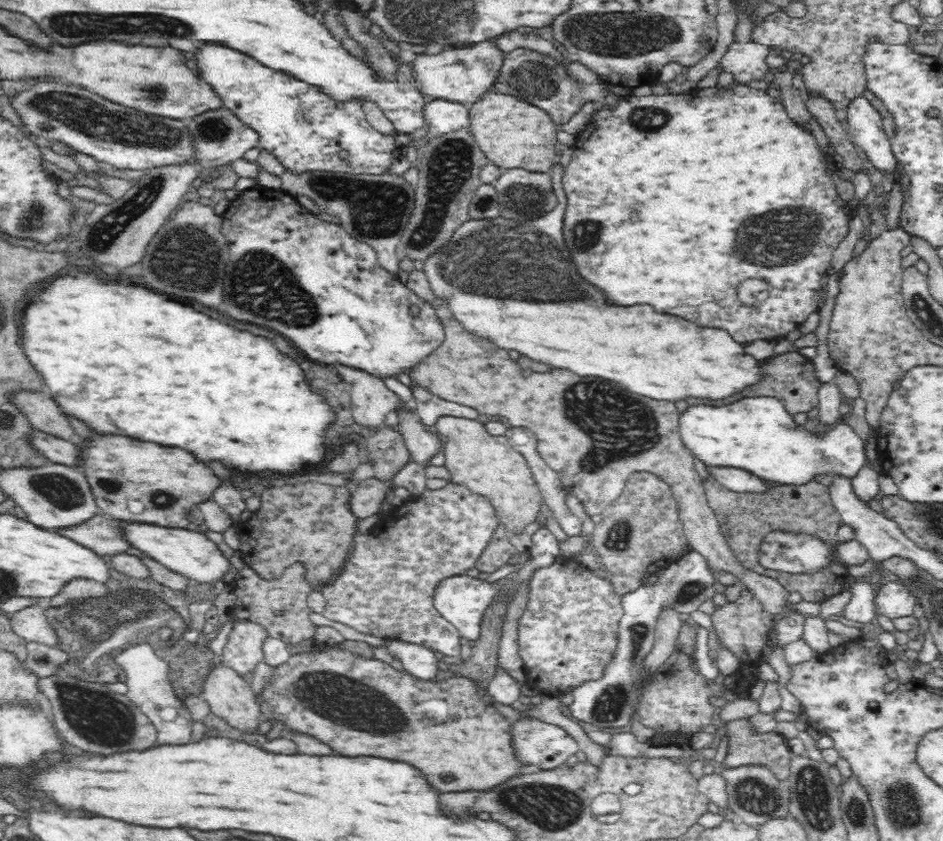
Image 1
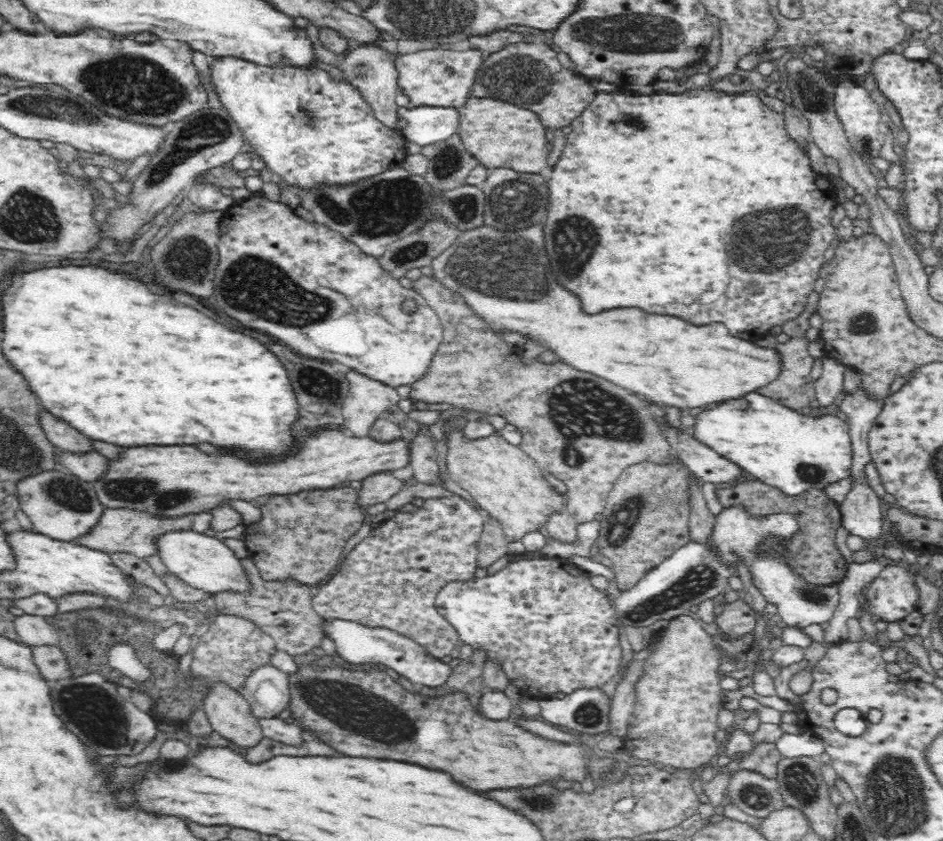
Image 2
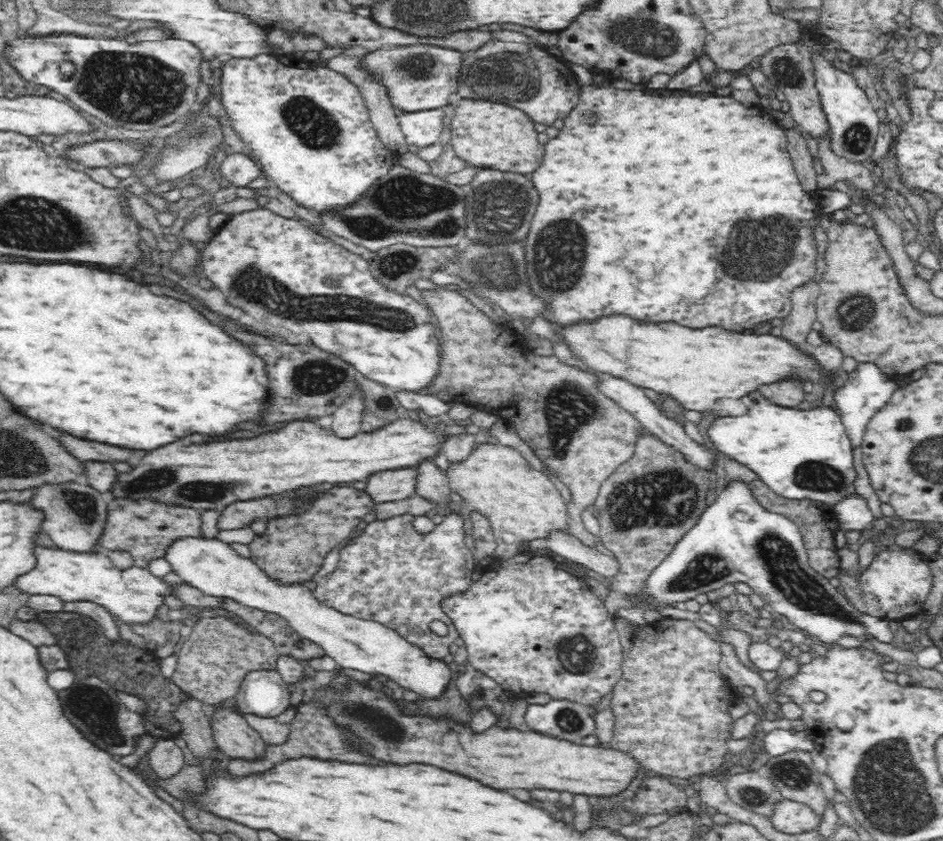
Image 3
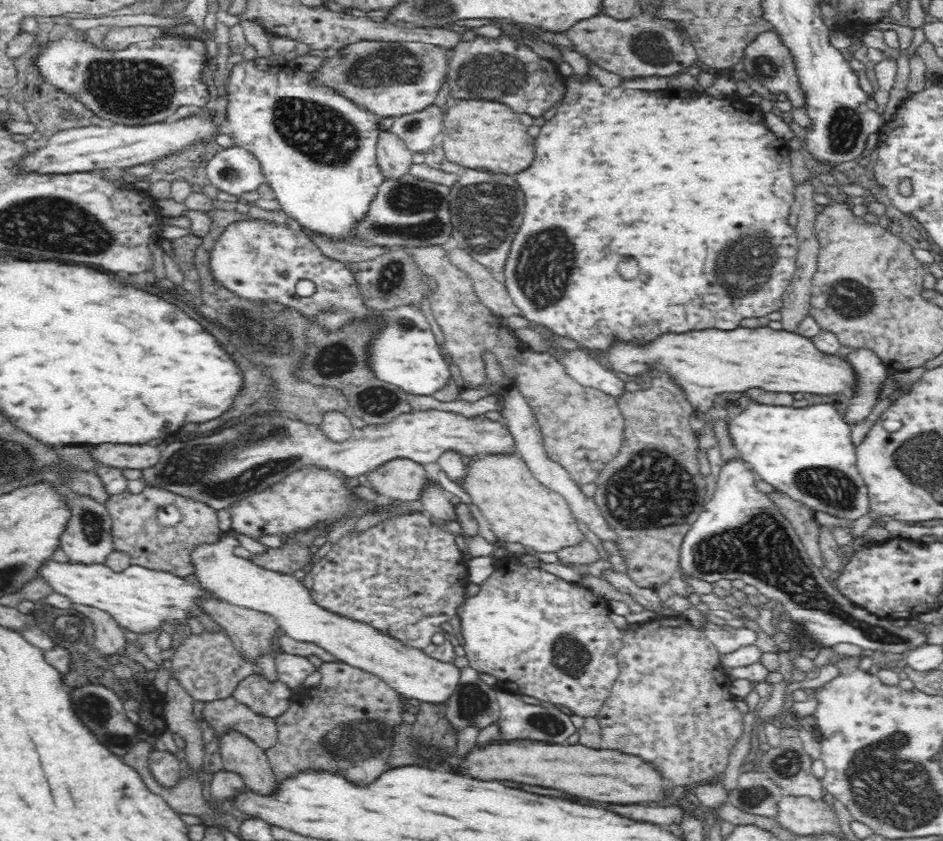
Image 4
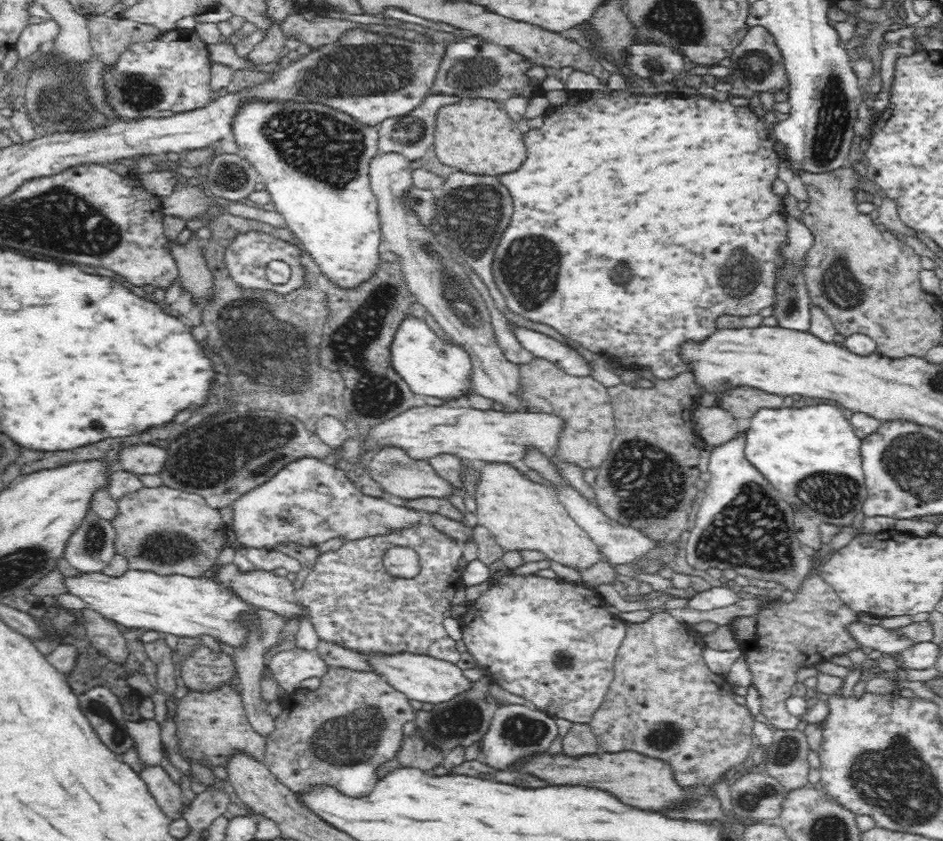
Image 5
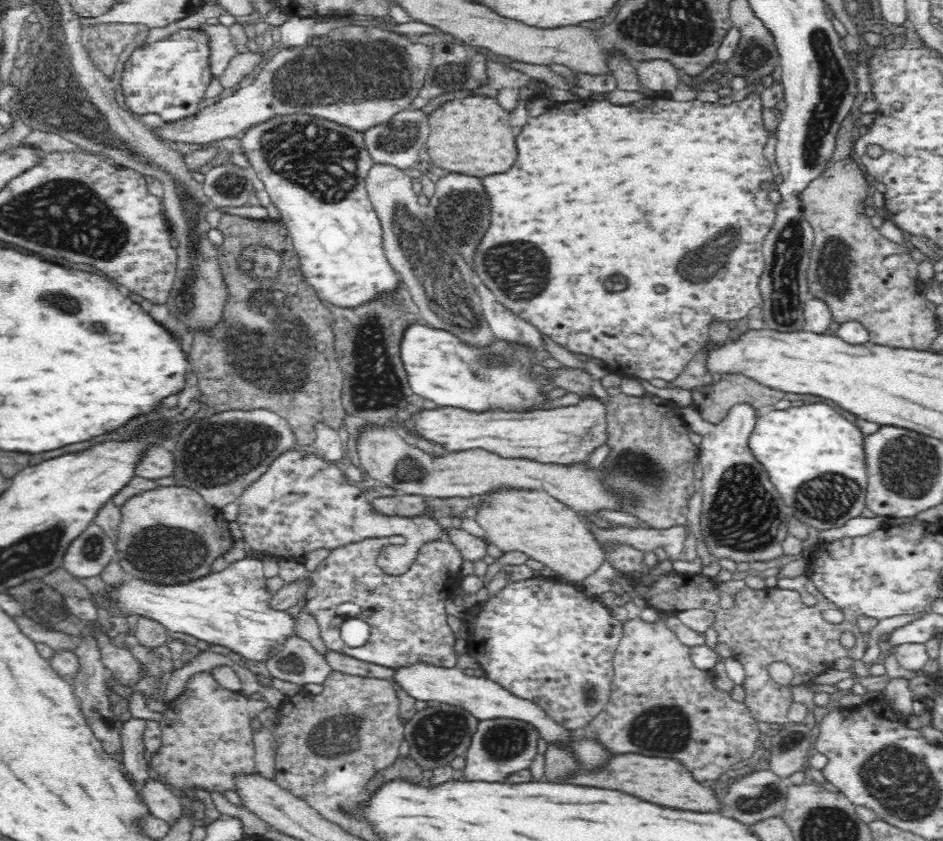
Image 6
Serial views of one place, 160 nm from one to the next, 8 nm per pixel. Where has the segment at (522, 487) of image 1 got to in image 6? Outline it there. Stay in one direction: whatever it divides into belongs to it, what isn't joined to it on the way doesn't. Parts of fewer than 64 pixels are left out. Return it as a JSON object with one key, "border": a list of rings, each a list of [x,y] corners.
{"border":[[[498,490],[490,492],[488,498],[477,509],[475,520],[485,530],[492,544],[504,552],[524,552],[528,558],[544,564],[546,568],[563,576],[563,581],[579,585],[585,578],[600,568],[605,562],[604,551],[596,536],[590,530],[589,523],[582,520],[579,512],[572,507],[552,498],[547,492],[540,490]]]}

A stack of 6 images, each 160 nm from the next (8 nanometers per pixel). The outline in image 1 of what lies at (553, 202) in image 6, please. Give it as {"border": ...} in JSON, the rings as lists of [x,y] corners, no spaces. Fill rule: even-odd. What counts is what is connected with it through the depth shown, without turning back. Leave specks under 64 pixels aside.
{"border":[[[742,85],[734,90],[702,88],[692,94],[666,94],[666,96],[652,94],[652,96],[640,96],[640,98],[630,95],[619,98],[618,104],[614,103],[613,105],[614,108],[600,108],[594,112],[594,116],[590,116],[592,122],[587,124],[586,128],[578,134],[580,138],[576,138],[576,144],[572,146],[572,156],[570,156],[570,162],[566,164],[566,172],[562,178],[562,190],[566,194],[566,214],[562,220],[562,236],[564,236],[566,248],[568,248],[570,260],[572,260],[572,264],[576,264],[576,272],[580,274],[580,278],[586,284],[594,286],[596,290],[600,290],[606,304],[610,304],[610,306],[650,304],[656,312],[678,314],[686,320],[696,322],[698,326],[726,328],[734,336],[734,340],[738,340],[738,342],[752,342],[752,340],[758,339],[773,342],[777,337],[784,337],[788,331],[804,323],[806,318],[818,307],[822,278],[830,266],[833,252],[844,238],[850,211],[848,204],[836,192],[832,178],[822,164],[818,146],[814,144],[814,138],[788,118],[788,114],[784,112],[784,106],[776,98],[768,96],[766,91],[754,90],[754,85]],[[752,276],[766,281],[770,286],[770,292],[768,298],[762,301],[760,306],[750,306],[748,314],[746,314],[746,306],[742,306],[740,312],[734,312],[734,306],[732,306],[730,312],[724,318],[720,318],[720,316],[710,314],[702,306],[698,306],[704,302],[706,288],[710,288],[710,286],[738,286],[740,282],[744,282]],[[786,276],[788,276],[788,292],[792,292],[796,288],[800,290],[799,301],[796,300],[796,294],[786,294],[786,288],[784,288]],[[778,304],[780,306],[782,304],[790,305],[790,312],[782,314],[780,324],[774,316],[776,314],[774,310],[778,308]]]}

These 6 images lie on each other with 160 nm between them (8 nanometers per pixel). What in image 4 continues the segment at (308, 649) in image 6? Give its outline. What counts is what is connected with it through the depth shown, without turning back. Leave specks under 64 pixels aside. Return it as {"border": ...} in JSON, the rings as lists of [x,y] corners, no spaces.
{"border":[[[280,653],[275,656],[275,660],[279,682],[290,691],[300,688],[305,678],[317,670],[306,656]]]}

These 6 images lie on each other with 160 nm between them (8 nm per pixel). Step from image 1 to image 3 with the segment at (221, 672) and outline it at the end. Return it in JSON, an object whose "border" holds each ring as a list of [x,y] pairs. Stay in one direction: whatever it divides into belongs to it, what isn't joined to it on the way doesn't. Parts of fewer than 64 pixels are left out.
{"border":[[[218,708],[210,721],[215,744],[230,760],[254,762],[266,756],[266,744],[260,735],[231,708]]]}

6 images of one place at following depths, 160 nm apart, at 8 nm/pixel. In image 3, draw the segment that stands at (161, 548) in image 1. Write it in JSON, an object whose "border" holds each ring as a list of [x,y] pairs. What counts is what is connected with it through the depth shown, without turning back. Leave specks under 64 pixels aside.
{"border":[[[216,537],[180,538],[180,540],[176,540],[170,545],[164,558],[170,563],[172,571],[175,571],[183,582],[201,590],[206,596],[220,599],[229,598],[235,600],[238,604],[242,604],[242,606],[269,612],[284,618],[288,627],[296,635],[314,642],[314,645],[317,645],[326,656],[334,659],[337,668],[352,668],[352,670],[360,670],[360,672],[367,672],[372,675],[382,674],[386,679],[389,678],[394,684],[398,684],[400,688],[410,690],[410,692],[414,692],[414,694],[421,696],[422,699],[427,700],[440,697],[453,682],[452,672],[448,668],[448,664],[429,658],[422,649],[406,641],[394,630],[370,620],[342,614],[335,608],[320,603],[317,596],[304,582],[282,583],[281,580],[268,576],[266,571],[262,570],[251,558],[248,559],[238,555],[228,543],[218,540]]]}

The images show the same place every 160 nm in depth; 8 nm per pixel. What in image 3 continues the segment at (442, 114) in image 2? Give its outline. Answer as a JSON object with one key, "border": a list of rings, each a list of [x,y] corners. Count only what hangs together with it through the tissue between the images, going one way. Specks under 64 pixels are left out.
{"border":[[[442,109],[397,114],[397,121],[408,145],[418,149],[430,147],[439,142],[443,130],[444,112]]]}

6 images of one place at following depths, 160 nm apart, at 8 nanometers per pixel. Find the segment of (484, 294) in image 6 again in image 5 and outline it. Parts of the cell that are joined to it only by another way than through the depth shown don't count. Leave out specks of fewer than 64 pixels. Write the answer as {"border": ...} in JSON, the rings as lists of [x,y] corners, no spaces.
{"border":[[[510,321],[508,326],[520,346],[535,357],[549,360],[571,375],[589,375],[589,363],[572,347],[536,330],[518,326],[516,322]]]}

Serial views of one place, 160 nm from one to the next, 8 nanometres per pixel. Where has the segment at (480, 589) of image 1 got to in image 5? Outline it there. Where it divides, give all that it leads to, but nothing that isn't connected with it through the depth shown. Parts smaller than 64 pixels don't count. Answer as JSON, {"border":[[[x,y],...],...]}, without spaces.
{"border":[[[536,574],[530,575],[504,575],[497,580],[492,580],[490,588],[480,595],[470,606],[468,606],[464,616],[462,616],[463,640],[468,648],[467,652],[474,657],[478,667],[488,670],[489,674],[496,678],[504,678],[506,692],[521,696],[528,700],[529,705],[537,710],[546,713],[550,718],[562,718],[574,724],[589,724],[591,716],[600,708],[605,700],[606,694],[611,686],[614,676],[614,662],[618,650],[626,635],[627,623],[619,617],[612,616],[606,607],[590,606],[590,598],[580,594],[580,586],[572,586],[572,583],[558,584],[556,579],[540,577]]]}

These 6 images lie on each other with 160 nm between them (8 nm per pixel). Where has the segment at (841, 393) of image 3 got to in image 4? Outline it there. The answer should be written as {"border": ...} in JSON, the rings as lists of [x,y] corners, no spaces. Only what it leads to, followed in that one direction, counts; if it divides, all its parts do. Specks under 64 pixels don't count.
{"border":[[[854,348],[848,360],[858,375],[858,386],[848,400],[845,414],[846,422],[851,425],[866,420],[870,409],[878,403],[877,390],[888,368],[870,348]]]}

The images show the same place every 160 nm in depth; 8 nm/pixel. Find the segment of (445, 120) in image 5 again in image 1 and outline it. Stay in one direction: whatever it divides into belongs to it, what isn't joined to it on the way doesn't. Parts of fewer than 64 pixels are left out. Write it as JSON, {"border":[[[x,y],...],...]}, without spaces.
{"border":[[[486,92],[475,103],[467,106],[469,126],[468,131],[478,148],[484,152],[484,156],[501,170],[510,168],[522,168],[529,172],[552,173],[550,168],[554,166],[554,144],[556,144],[556,126],[550,122],[546,112],[540,108],[534,108],[532,104],[526,104],[514,96],[500,96]]]}

